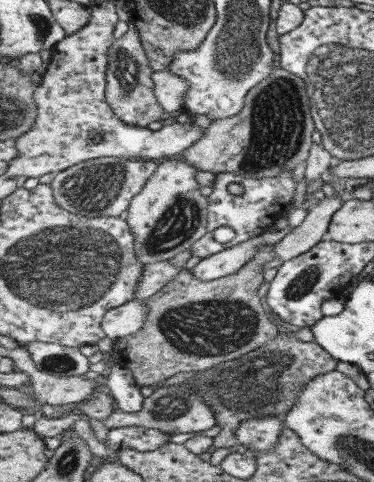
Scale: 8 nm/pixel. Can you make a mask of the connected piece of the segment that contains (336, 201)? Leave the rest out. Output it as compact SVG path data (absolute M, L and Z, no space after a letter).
M336 193L335 195L336 197L332 195L319 200L319 204L313 206L313 208L307 212L303 222L301 222L293 232L289 233L283 241L276 244L275 253L277 253L277 256L275 256L275 258L279 258L282 262L289 261L297 256L301 256L301 254L311 250L311 248L322 242L323 234L328 232L334 214L344 205L341 196L338 197Z

